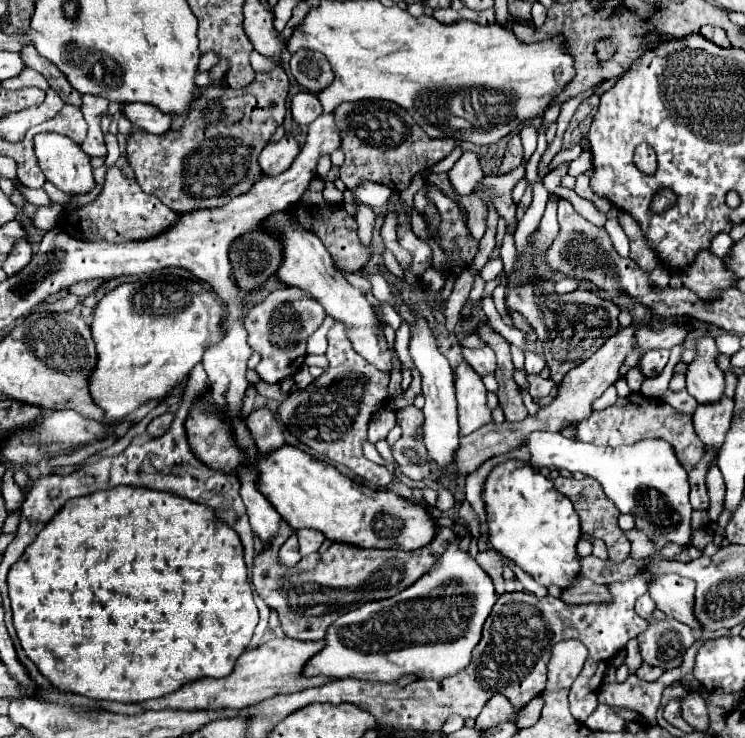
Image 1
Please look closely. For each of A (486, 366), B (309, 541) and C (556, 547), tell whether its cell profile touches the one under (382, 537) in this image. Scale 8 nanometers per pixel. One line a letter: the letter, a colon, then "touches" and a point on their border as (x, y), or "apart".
A: apart
B: touches (313, 529)
C: apart

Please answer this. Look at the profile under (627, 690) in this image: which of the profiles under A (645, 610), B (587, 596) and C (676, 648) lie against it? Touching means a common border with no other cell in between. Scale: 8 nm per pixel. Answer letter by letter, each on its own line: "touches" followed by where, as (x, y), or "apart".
A: apart
B: apart
C: touches (682, 658)

